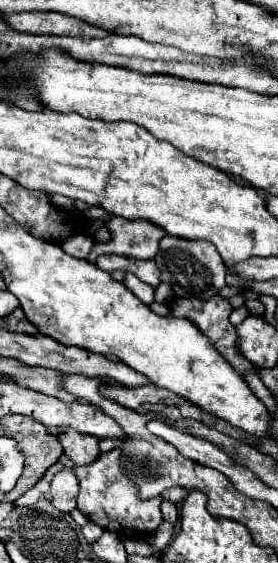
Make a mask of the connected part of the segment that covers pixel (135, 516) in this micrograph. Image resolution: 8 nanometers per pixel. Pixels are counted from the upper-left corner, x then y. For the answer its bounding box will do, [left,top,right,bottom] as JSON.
[72,448,160,536]

